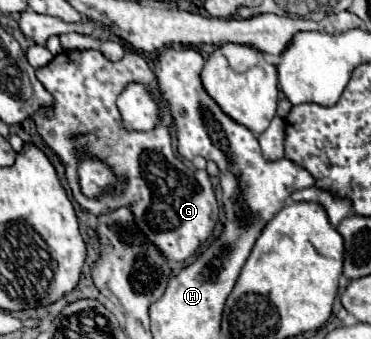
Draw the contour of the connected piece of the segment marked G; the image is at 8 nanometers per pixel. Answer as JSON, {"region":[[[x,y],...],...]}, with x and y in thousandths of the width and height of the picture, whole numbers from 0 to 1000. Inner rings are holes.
{"region":[[[256,145],[164,150],[137,174],[137,186],[100,204],[100,233],[148,286],[148,310],[137,322],[100,327],[89,357],[121,422],[175,481],[181,528],[213,605],[251,634],[348,605],[391,705],[402,705],[445,752],[445,764],[509,764],[563,705],[590,652],[590,605],[569,528],[558,504],[504,493],[493,469],[466,445],[456,404],[456,327],[445,327],[434,375],[380,392],[342,386],[332,375],[326,333],[310,310],[326,257],[337,257],[348,233],[380,233],[380,245],[402,245],[402,233],[412,233],[402,186],[364,150],[342,150],[321,180],[299,180]],[[208,440],[218,440],[240,469],[267,463],[267,475],[305,499],[305,516],[342,528],[332,563],[321,575],[278,569],[256,587],[224,575],[208,516]]]}

